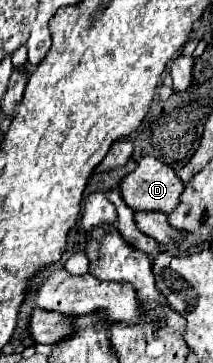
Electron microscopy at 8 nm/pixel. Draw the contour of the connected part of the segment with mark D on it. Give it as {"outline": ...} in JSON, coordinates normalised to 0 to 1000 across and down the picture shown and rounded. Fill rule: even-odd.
{"outline":[[[671,433],[643,455],[634,471],[615,471],[568,504],[559,504],[559,521],[568,521],[568,543],[577,554],[634,576],[634,581],[756,581],[756,587],[803,587],[831,565],[840,565],[840,537],[859,532],[859,504],[850,493],[822,482],[822,471],[756,449],[746,438],[728,433]]]}

